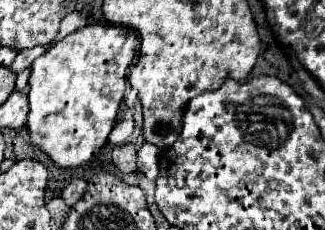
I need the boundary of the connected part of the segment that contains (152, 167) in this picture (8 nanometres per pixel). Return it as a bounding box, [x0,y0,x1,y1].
[137,143,159,181]

